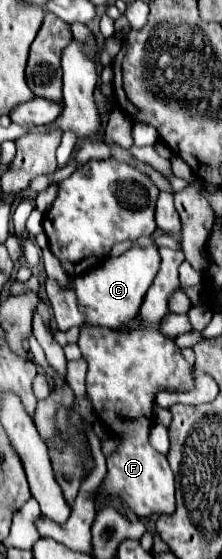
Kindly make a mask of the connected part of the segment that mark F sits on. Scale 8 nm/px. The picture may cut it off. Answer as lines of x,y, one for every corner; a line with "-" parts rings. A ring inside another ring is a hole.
161,247
161,269
149,287
145,301
141,305
141,317
145,321
145,329
119,333
111,329
101,329
93,325
81,327
79,347
83,357
89,363
87,371
87,393
93,401
97,417
105,423
105,427
119,435
123,441
119,451
107,457
107,475
101,483
99,493
117,495
129,503
129,507
139,515
161,515
173,513
175,509
175,481
169,469
167,457
157,453
149,445
149,427
155,421
151,413
151,405
155,393
161,389
189,391
193,387
191,365
181,357
181,349
173,343
173,339
161,335
157,325
161,317
169,313
167,297
179,287
179,265
185,261
181,249

